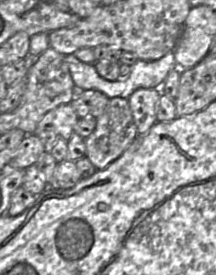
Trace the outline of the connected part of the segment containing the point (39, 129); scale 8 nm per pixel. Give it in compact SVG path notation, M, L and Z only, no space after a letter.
M63 104L49 111L39 121L34 134L51 148L58 140L69 140L80 118L70 104Z

